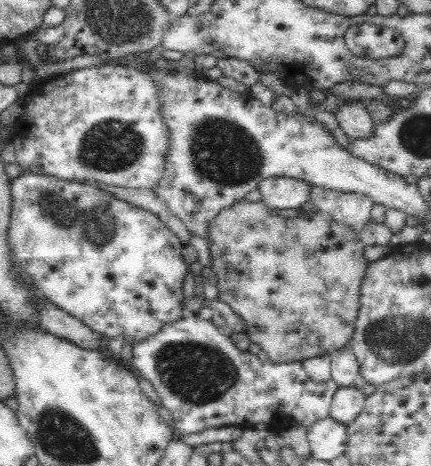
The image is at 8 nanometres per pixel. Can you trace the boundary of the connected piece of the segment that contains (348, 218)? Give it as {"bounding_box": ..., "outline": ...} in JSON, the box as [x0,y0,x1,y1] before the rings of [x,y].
{"bounding_box":[308,187,374,232],"outline":[[[313,187],[308,201],[317,212],[327,214],[329,218],[352,228],[355,232],[361,232],[370,222],[370,212],[374,204],[374,200],[367,195],[323,187]]]}

